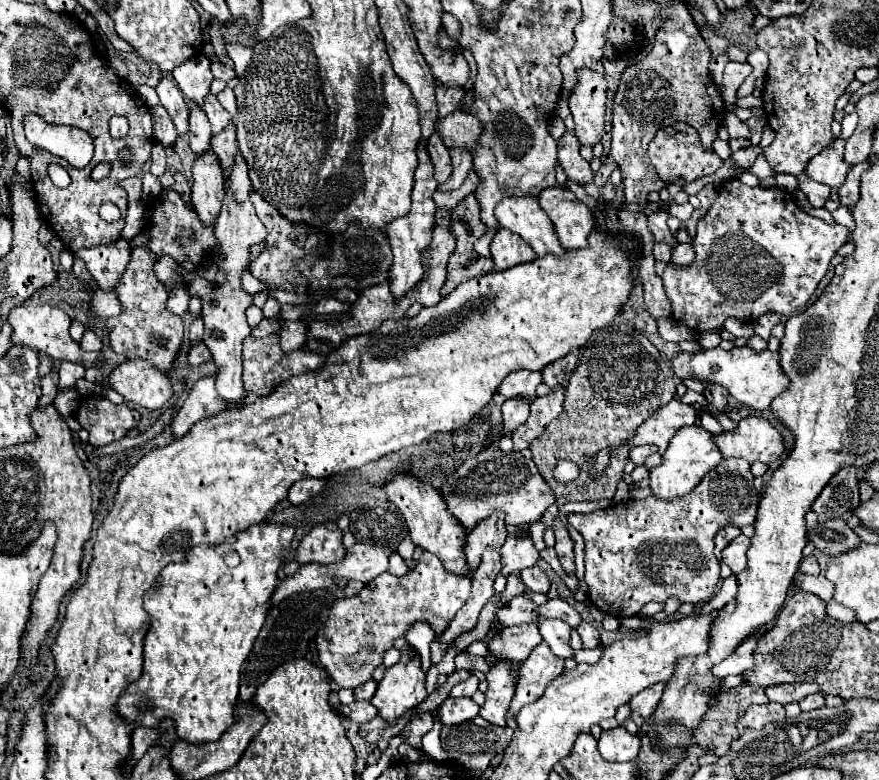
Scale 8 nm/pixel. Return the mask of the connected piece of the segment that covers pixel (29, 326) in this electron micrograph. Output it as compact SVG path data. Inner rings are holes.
M24 303L22 307L14 307L14 311L10 311L8 317L14 333L12 333L12 343L16 345L28 345L34 347L36 351L44 351L48 353L52 359L56 361L72 361L72 363L80 363L86 369L88 367L102 367L106 363L102 351L98 353L88 353L80 347L78 341L74 341L68 333L72 319L58 307L52 305L36 305L36 303Z

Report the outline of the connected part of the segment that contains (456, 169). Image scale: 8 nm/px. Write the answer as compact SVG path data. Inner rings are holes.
M450 147L448 151L450 151L450 157L452 157L452 175L450 175L450 179L446 183L442 183L438 187L440 191L454 191L454 189L458 189L464 183L468 171L472 169L472 155L470 155L468 149L464 149L464 147Z

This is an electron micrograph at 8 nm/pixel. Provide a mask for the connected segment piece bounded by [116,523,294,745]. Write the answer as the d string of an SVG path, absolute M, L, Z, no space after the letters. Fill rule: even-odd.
M260 523L238 535L234 543L192 547L184 563L170 563L162 569L156 587L150 589L144 599L144 607L150 615L150 631L144 643L144 671L142 677L120 695L116 703L120 719L148 729L158 729L164 719L172 719L178 737L192 745L216 741L228 731L234 723L232 711L238 699L240 667L266 621L268 601L278 581L276 573L290 561L292 537L294 529L290 525Z

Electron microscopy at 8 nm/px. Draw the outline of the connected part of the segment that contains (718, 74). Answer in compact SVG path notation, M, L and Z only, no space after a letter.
M722 53L722 55L718 55L718 57L712 57L712 61L710 61L710 73L712 73L712 79L714 79L714 83L716 83L716 85L720 85L720 83L722 83L724 65L726 65L728 61L730 61L730 59L728 59L728 55L726 55L726 53Z

